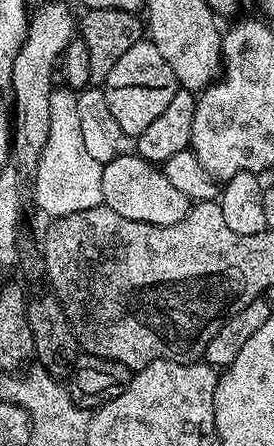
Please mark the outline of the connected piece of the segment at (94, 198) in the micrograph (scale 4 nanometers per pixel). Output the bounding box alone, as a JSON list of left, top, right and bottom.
[32,86,103,219]

